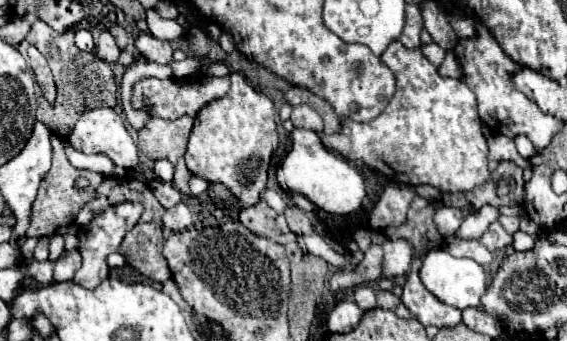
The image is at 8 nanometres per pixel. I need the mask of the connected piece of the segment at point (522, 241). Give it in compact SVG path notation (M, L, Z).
M515 232L515 234L513 234L513 248L515 248L517 252L531 250L533 242L535 242L535 238L529 236L529 234L525 234L525 232Z

